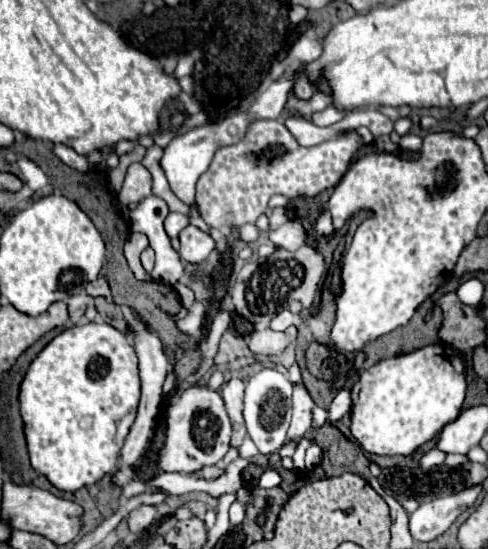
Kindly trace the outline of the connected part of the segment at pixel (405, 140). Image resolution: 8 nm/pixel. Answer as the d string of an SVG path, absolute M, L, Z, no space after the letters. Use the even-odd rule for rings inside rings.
M406 134L406 136L402 136L400 138L400 148L404 148L404 150L410 150L410 152L416 152L416 150L420 150L420 144L422 144L422 138L418 136L418 134Z

